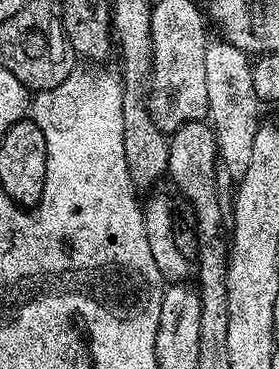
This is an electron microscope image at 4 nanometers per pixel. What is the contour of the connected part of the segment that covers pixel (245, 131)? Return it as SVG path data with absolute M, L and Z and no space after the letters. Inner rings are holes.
M226 40L210 41L207 48L207 96L208 117L217 138L220 163L223 163L231 178L239 182L248 171L252 159L252 145L255 144L255 133L261 125L259 119L259 94L249 68L250 55L241 51Z

